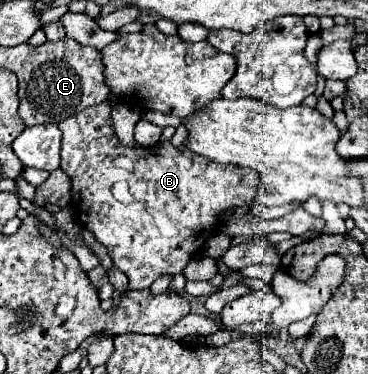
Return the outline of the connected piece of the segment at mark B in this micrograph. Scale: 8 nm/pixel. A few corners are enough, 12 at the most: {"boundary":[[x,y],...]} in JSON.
{"boundary":[[60,123],[70,209],[128,289],[176,275],[258,175]]}

